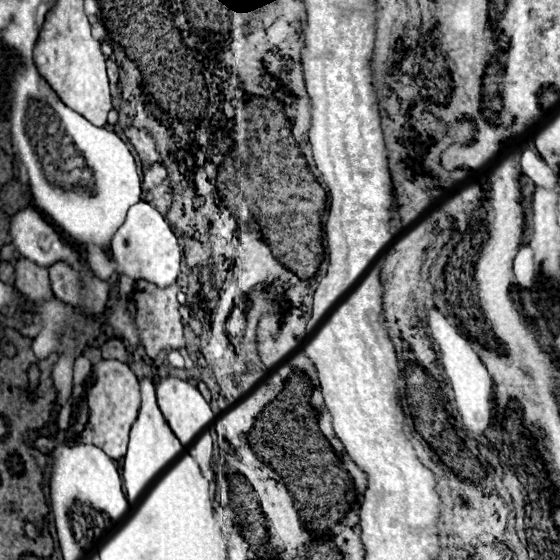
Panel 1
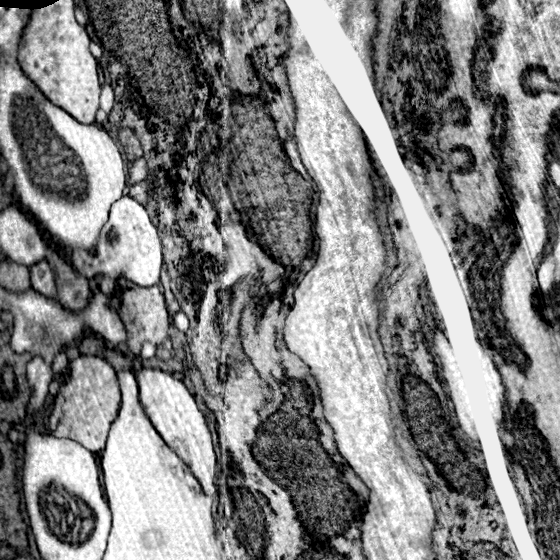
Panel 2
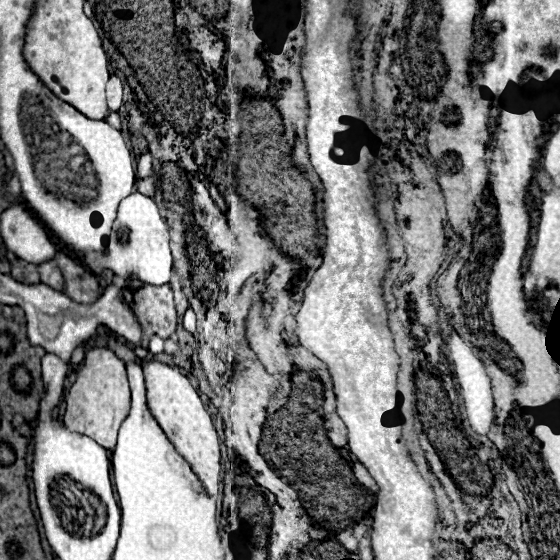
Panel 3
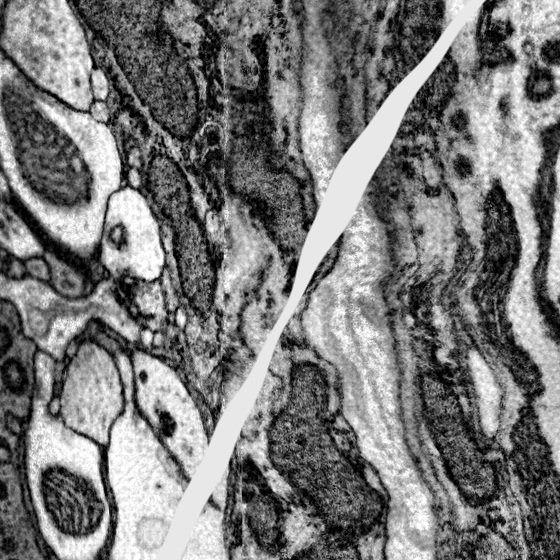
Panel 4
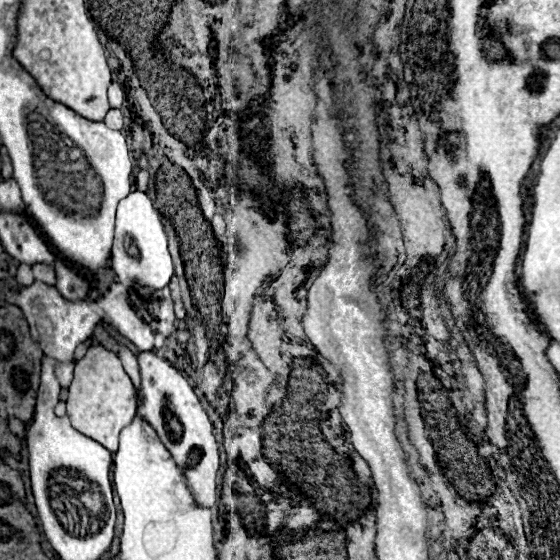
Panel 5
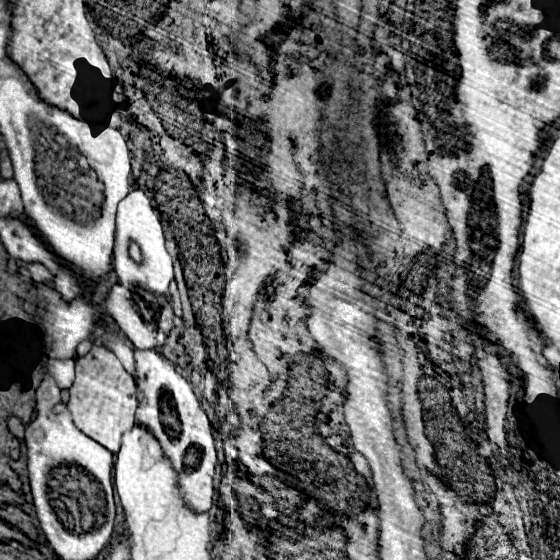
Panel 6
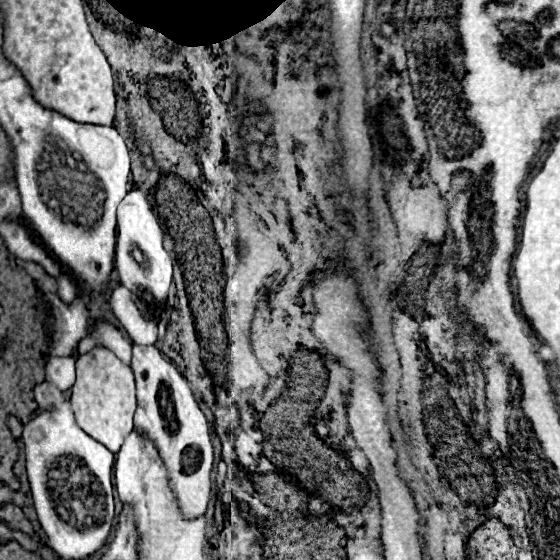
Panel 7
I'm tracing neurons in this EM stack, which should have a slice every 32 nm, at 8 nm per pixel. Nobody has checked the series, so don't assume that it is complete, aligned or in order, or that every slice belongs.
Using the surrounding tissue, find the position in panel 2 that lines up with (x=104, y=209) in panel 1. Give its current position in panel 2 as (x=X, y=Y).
(x=89, y=205)

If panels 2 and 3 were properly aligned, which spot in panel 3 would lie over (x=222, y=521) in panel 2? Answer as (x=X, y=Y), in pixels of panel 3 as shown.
(x=228, y=519)

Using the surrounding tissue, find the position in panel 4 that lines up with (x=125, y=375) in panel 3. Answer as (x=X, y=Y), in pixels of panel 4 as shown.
(x=117, y=370)

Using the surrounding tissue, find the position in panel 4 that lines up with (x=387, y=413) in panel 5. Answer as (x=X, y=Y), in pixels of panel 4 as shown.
(x=392, y=416)

